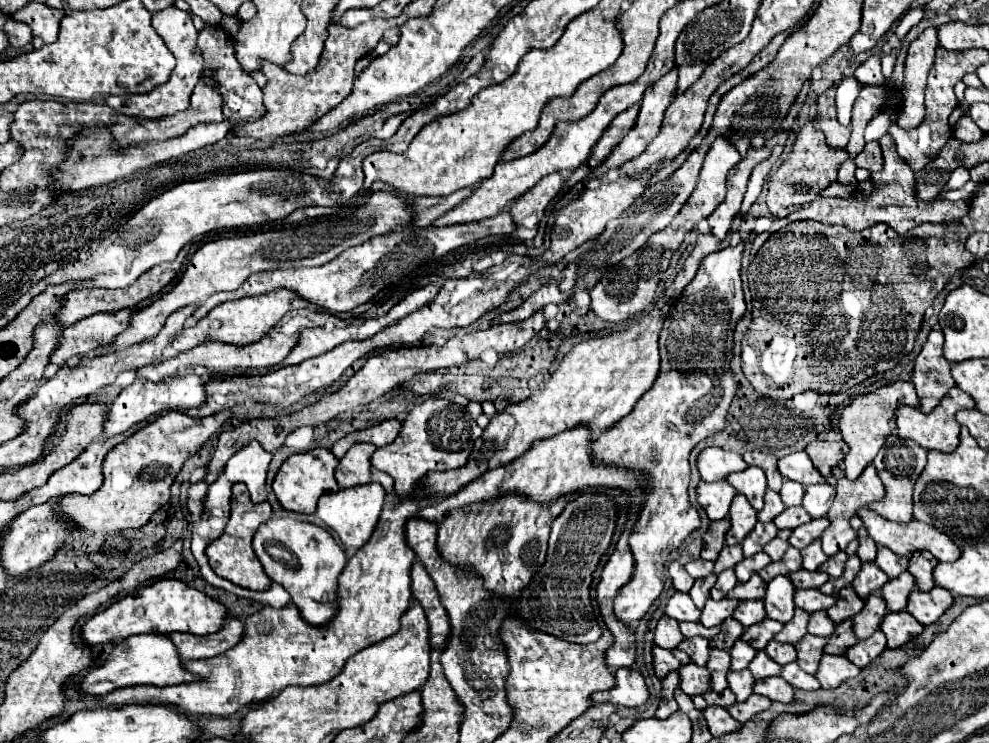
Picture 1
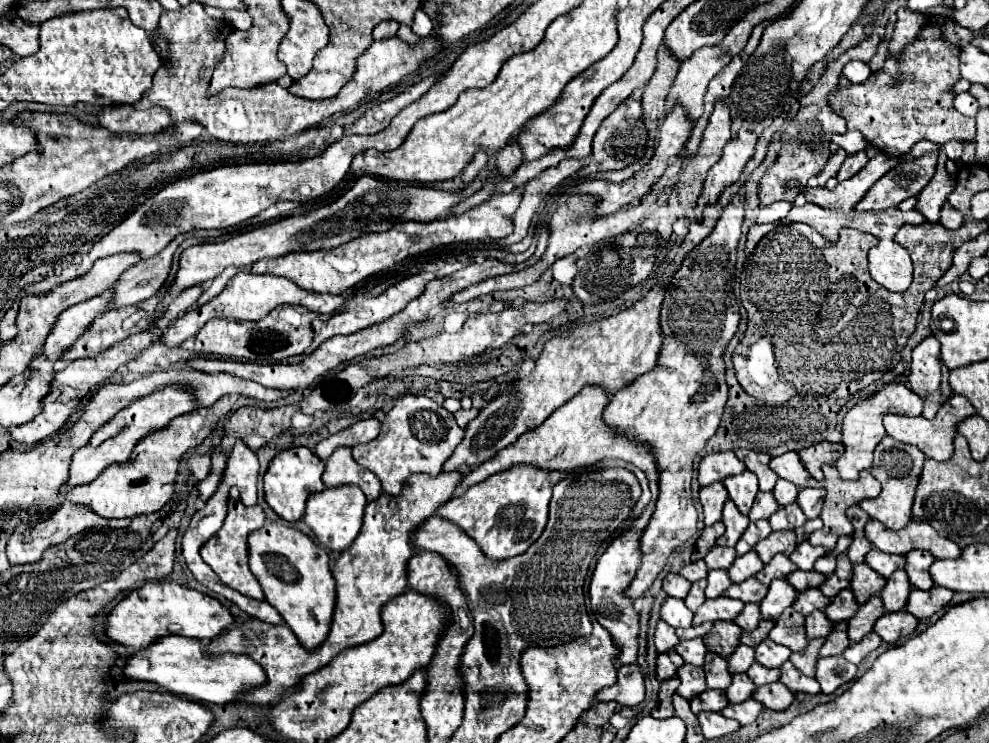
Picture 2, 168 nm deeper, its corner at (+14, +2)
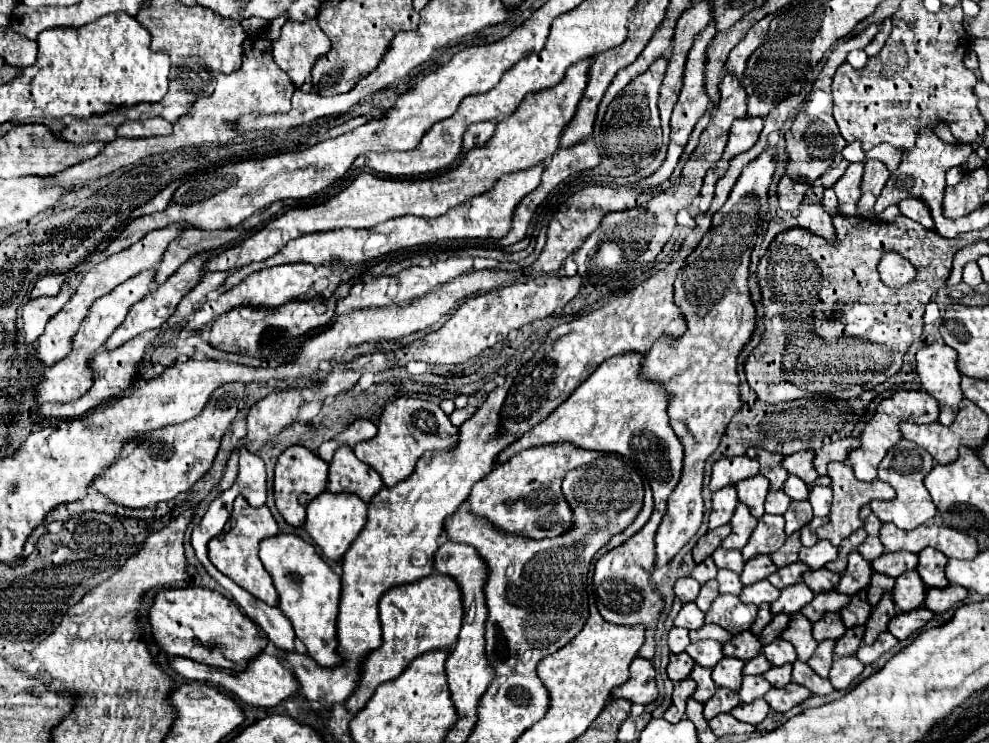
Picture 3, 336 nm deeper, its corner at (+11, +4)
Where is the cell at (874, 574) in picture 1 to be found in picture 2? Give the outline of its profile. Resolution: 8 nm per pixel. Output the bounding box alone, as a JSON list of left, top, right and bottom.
[850,563,886,603]

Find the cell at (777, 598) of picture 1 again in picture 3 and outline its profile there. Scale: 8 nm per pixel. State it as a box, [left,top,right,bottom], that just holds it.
[771,583,815,613]

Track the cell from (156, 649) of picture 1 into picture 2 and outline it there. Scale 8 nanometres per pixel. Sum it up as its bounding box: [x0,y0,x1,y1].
[122,635,266,703]

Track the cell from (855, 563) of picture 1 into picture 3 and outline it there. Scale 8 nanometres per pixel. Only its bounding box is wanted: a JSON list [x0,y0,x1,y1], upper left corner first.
[835,551,873,595]

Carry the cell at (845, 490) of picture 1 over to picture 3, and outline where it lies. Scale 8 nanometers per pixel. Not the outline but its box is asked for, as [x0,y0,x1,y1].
[817,461,895,547]

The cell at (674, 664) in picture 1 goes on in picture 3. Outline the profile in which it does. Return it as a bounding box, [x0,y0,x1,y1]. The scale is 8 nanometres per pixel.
[667,651,695,683]

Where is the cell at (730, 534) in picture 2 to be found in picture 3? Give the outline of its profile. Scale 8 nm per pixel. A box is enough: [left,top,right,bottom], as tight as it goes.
[721,503,757,549]

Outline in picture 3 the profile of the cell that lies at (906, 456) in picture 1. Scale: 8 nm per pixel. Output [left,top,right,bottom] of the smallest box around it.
[871,439,937,531]

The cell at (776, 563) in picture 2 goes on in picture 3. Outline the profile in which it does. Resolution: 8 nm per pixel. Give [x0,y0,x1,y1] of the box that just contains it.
[769,561,811,589]

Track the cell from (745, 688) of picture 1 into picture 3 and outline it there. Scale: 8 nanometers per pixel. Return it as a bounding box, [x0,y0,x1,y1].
[741,677,771,701]

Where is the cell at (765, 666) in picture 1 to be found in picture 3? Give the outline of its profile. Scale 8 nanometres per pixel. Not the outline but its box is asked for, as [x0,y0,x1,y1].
[763,665,791,687]

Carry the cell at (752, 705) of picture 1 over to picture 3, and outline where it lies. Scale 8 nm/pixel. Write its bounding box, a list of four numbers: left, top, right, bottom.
[731,699,769,725]

